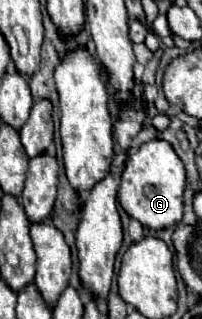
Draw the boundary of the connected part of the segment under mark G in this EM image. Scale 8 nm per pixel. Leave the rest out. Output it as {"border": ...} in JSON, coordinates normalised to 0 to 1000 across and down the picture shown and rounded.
{"border":[[[748,439],[708,451],[668,483],[639,489],[639,508],[619,508],[619,533],[599,545],[599,577],[589,577],[589,639],[599,652],[668,690],[698,696],[698,708],[738,721],[797,721],[866,708],[906,683],[906,589],[916,589],[916,527],[866,470],[847,464],[837,445],[817,439]]]}

